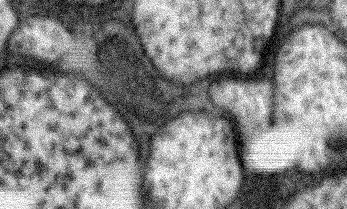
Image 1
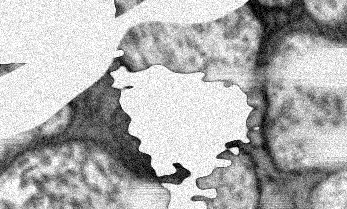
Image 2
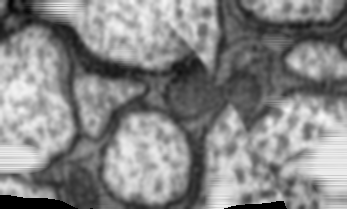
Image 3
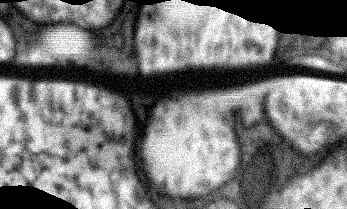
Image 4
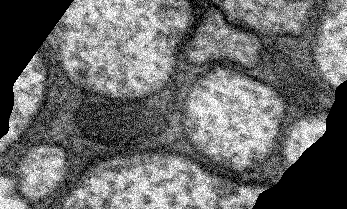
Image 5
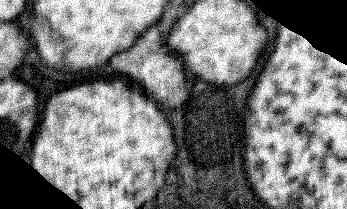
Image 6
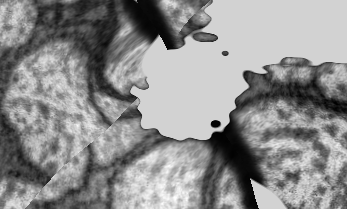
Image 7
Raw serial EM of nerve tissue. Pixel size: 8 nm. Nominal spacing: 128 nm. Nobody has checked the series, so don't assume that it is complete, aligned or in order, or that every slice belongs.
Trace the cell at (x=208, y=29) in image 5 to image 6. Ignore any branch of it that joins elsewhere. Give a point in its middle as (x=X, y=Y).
(x=160, y=72)

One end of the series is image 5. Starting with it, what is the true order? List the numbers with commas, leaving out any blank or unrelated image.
5, 1, 4, 3, 7, 2, 6

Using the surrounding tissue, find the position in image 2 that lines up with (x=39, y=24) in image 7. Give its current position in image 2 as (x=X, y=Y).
(x=306, y=5)

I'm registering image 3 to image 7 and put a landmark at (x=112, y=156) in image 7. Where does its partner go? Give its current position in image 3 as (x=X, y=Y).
(x=106, y=127)

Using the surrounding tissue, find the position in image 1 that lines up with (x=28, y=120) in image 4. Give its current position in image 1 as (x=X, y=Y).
(x=28, y=132)

